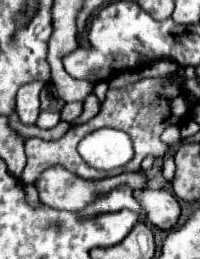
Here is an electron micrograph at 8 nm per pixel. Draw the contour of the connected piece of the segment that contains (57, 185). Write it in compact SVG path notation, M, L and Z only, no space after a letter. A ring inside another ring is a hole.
M50 166L34 182L42 204L68 212L78 212L78 208L84 208L86 204L90 204L90 200L94 200L94 192L108 192L118 184L128 184L136 190L146 186L146 178L142 172L132 172L92 182L74 176L62 166Z

